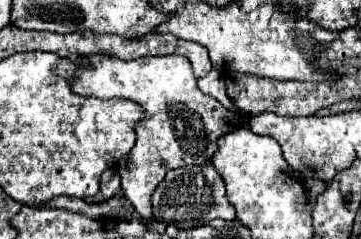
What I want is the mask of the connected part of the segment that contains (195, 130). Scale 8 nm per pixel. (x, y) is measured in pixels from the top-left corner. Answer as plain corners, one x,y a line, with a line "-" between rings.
93,53
77,59
61,57
53,69
71,83
71,91
77,95
101,99
119,97
141,105
143,119
135,127
137,141
129,155
119,161
119,175
123,195
143,219
151,219
151,195
167,171
211,161
217,151
215,141
243,125
217,99
199,91
191,63
183,55
119,59
107,53

